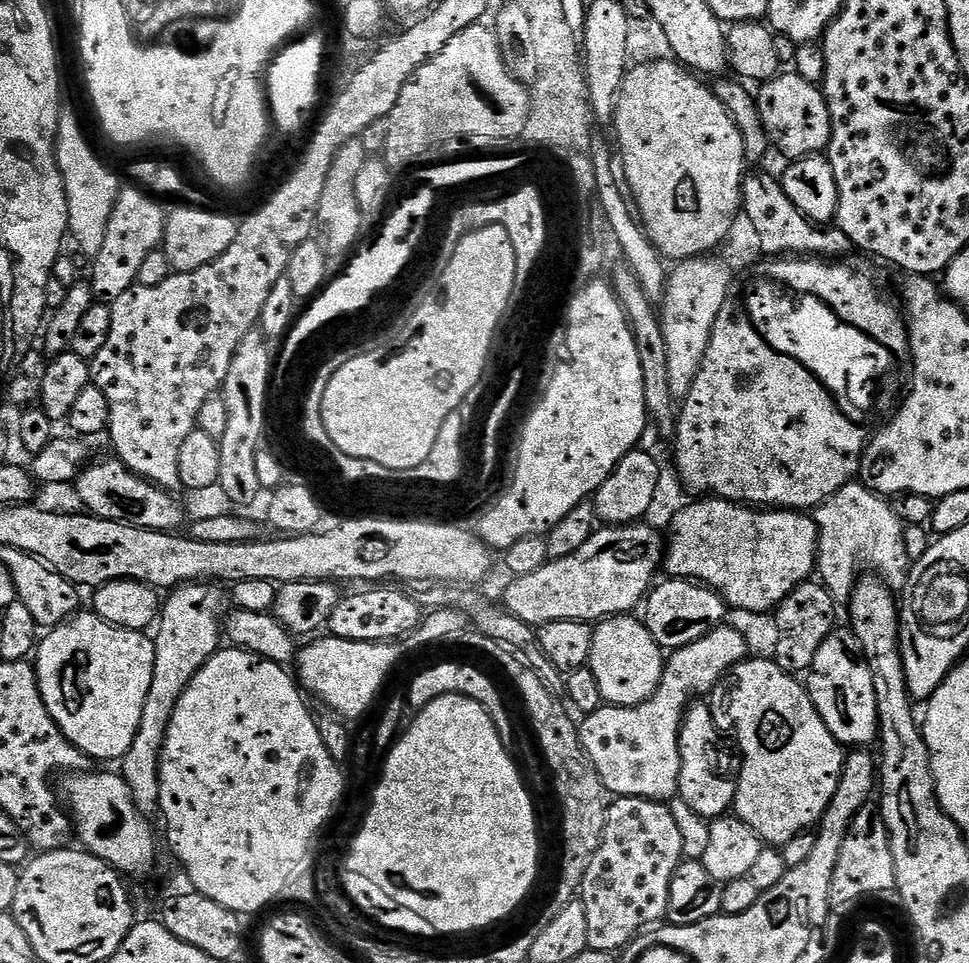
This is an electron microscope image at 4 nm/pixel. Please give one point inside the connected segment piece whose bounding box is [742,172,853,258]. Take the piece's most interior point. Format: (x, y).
(784, 232)

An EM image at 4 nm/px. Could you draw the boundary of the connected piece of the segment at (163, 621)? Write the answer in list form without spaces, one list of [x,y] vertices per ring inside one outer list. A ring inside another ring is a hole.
[[[193,582],[179,585],[167,593],[154,628],[154,678],[146,706],[142,706],[142,722],[130,750],[119,761],[118,772],[130,788],[134,802],[145,814],[157,811],[160,803],[160,751],[168,733],[168,723],[178,706],[178,698],[190,686],[194,674],[214,653],[222,648],[222,613],[226,592],[216,582]],[[221,611],[221,612],[220,612]],[[221,640],[221,644],[220,644]]]

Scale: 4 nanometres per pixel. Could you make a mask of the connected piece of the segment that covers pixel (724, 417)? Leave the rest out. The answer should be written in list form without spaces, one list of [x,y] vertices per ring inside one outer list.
[[[728,294],[714,322],[702,366],[688,395],[683,397],[674,433],[676,472],[696,494],[708,493],[745,506],[815,510],[842,486],[857,479],[860,457],[870,439],[869,429],[846,412],[840,396],[832,393],[808,364],[772,344],[770,336],[756,324],[752,310],[740,310],[738,306],[738,296]]]

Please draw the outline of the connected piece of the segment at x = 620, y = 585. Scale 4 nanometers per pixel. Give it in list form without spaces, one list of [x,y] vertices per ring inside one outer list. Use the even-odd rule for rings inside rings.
[[[637,522],[635,524],[618,524],[615,526],[600,526],[590,538],[590,542],[586,542],[586,546],[582,546],[578,550],[574,550],[574,554],[570,554],[566,558],[558,558],[557,560],[549,560],[542,566],[542,570],[534,570],[534,574],[526,574],[525,576],[515,577],[511,581],[512,585],[504,592],[502,603],[508,609],[510,614],[514,614],[518,618],[522,618],[522,622],[539,626],[541,624],[549,624],[550,622],[558,622],[559,620],[583,620],[585,622],[599,622],[609,616],[622,616],[633,611],[632,607],[639,605],[641,601],[647,597],[650,589],[653,587],[654,581],[657,579],[656,568],[662,564],[662,536],[655,532],[648,525],[648,522]]]

